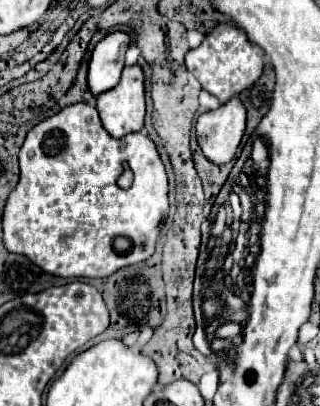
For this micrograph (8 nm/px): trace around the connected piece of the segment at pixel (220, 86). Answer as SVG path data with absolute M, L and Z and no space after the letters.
M220 23L206 35L200 47L188 51L186 69L200 81L202 89L216 95L220 103L226 103L260 79L264 69L264 49L256 43L250 43L246 33L236 25Z

